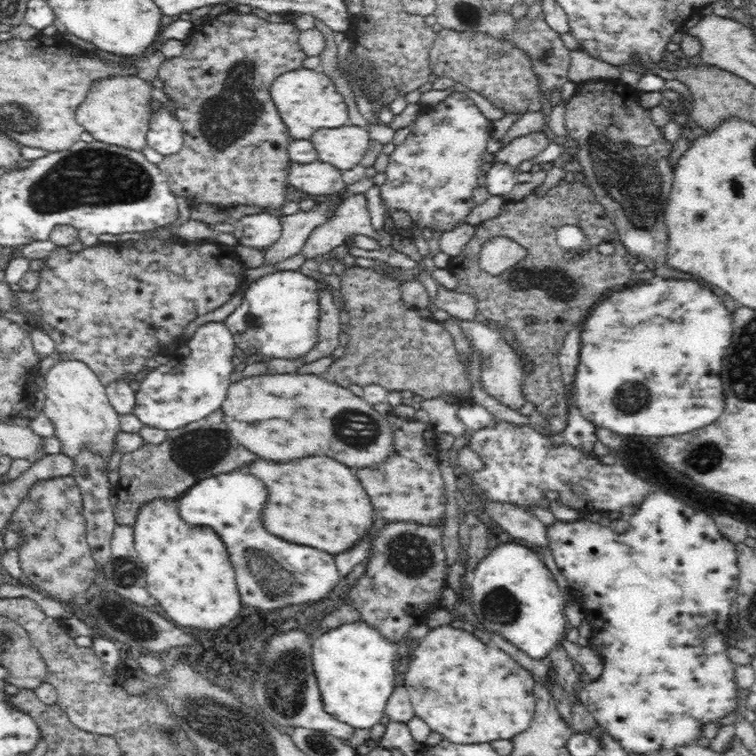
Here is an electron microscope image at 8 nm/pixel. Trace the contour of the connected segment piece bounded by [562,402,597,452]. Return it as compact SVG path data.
M569 402L568 408L568 424L562 432L566 444L573 446L576 450L592 452L597 442L597 428L573 410Z

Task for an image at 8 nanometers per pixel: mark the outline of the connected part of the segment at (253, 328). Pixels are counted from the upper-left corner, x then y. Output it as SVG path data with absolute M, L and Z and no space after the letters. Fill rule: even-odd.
M276 270L253 281L241 299L240 306L224 323L234 336L234 343L248 355L274 356L274 358L300 358L318 342L318 281L297 270Z

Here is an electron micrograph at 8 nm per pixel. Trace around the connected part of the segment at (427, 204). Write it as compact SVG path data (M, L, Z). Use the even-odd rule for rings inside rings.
M454 92L437 106L425 108L412 124L412 132L406 140L387 156L389 163L384 171L386 180L379 186L384 207L406 212L411 218L413 228L428 228L433 232L450 232L468 222L468 214L477 206L473 202L472 194L478 185L482 156L487 151L488 140L491 140L490 132L492 125L466 94Z

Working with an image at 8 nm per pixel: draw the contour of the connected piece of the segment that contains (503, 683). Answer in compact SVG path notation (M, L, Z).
M452 625L435 626L428 629L428 632L420 640L420 644L416 646L416 649L410 653L409 670L406 672L406 680L404 687L408 691L412 706L414 707L415 716L420 717L432 731L436 731L444 736L444 738L458 743L459 745L465 745L466 743L483 743L490 742L491 740L498 739L511 739L518 733L521 733L524 729L527 729L532 722L534 714L535 698L534 698L534 686L535 681L533 676L528 671L521 668L521 666L503 650L500 650L496 646L491 644L482 643L472 633L464 631L464 629L457 629Z

